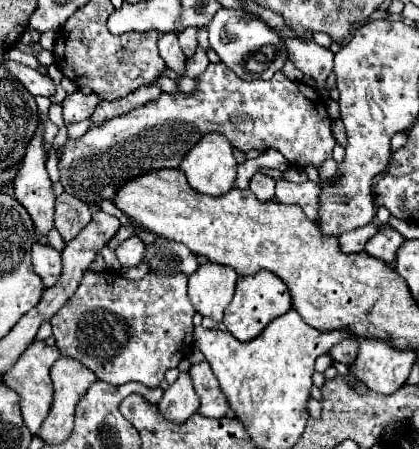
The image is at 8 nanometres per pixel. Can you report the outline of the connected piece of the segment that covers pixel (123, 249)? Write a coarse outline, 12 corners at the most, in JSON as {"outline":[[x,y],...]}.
{"outline":[[131,236],[119,244],[115,254],[121,266],[141,262],[143,240]]}

